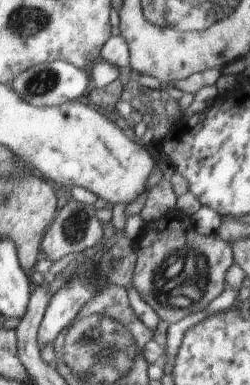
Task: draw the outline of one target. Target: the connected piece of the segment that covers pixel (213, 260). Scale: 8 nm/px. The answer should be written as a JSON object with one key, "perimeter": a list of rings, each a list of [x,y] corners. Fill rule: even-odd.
{"perimeter":[[[172,214],[143,225],[143,234],[135,242],[134,288],[140,298],[169,325],[204,310],[224,292],[224,276],[234,264],[231,244],[217,234],[204,236],[196,230],[189,214]]]}

